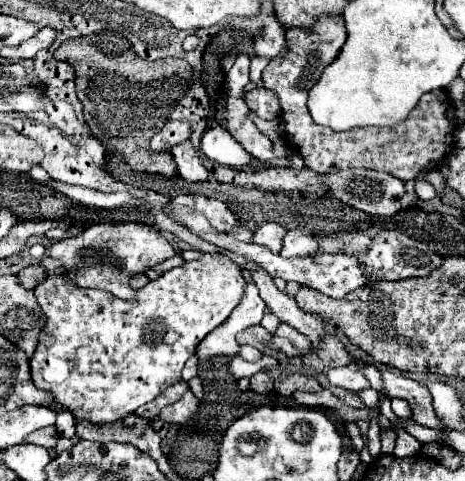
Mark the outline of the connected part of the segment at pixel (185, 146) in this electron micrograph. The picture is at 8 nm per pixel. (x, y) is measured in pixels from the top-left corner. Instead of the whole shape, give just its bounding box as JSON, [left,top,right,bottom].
[171,141,207,181]

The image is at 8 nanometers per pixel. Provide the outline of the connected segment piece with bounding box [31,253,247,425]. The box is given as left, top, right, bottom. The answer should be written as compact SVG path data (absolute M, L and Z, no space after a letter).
M203 253L195 261L165 271L141 287L133 301L119 299L103 289L79 287L71 279L65 279L65 275L49 275L35 289L35 297L47 323L39 333L39 341L31 357L31 379L35 387L49 391L75 419L85 419L97 425L115 423L135 413L137 407L153 401L169 385L181 381L185 361L193 355L199 341L219 327L239 305L245 285L247 281L241 267L227 255L217 253Z

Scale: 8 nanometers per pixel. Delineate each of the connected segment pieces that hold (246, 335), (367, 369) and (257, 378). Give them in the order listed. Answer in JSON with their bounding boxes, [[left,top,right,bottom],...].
[[237,324,273,349],[360,364,385,393],[251,371,273,393]]

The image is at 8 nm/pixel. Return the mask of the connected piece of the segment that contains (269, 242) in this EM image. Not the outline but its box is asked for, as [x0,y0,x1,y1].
[251,223,287,251]

